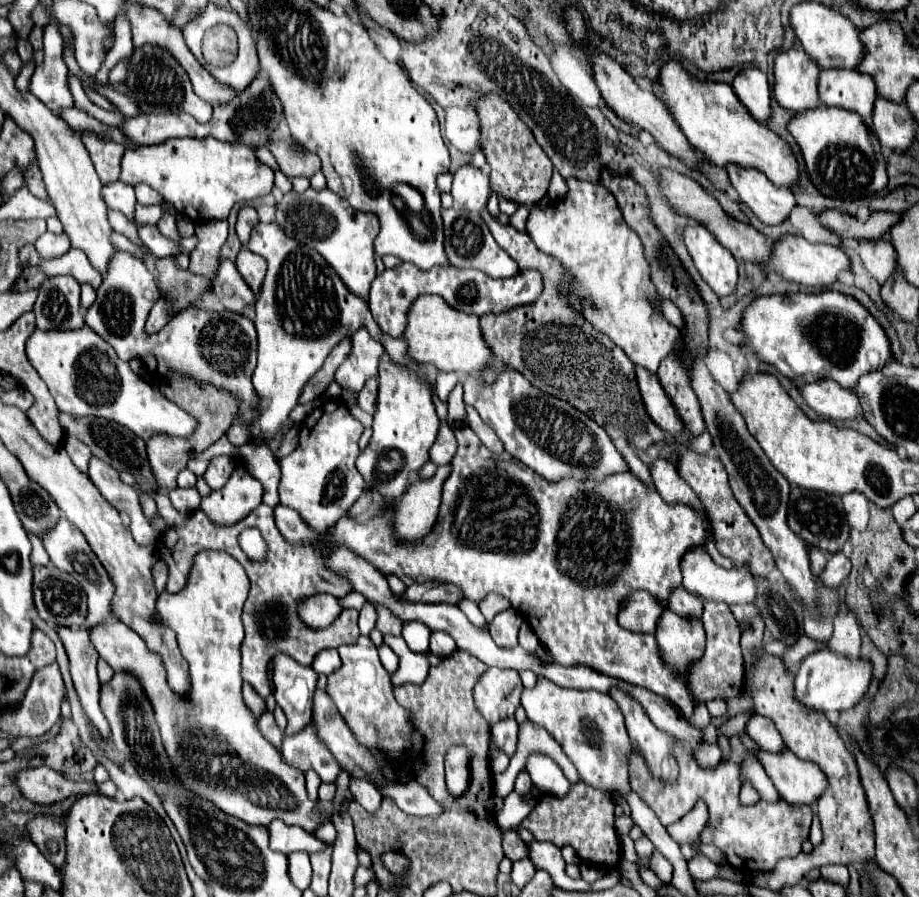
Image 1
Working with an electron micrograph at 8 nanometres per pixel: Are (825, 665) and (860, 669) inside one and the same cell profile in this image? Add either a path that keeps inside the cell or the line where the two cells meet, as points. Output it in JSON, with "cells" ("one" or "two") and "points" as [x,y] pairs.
{"cells":"one","points":[[842,673]]}

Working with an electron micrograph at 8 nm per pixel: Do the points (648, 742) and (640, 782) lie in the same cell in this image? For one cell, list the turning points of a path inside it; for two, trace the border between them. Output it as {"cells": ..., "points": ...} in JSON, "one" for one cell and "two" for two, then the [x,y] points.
{"cells":"two","points":[[631,742],[638,746],[642,757],[645,757],[650,773],[653,773],[654,777],[660,778],[660,781],[669,781]]}

